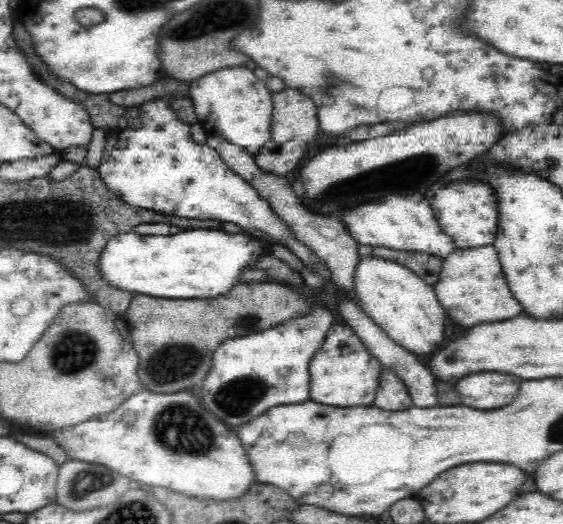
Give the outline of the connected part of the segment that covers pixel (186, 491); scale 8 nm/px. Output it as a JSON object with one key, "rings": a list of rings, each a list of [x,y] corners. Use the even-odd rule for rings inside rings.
{"rings":[[[142,389],[110,415],[96,415],[84,423],[68,427],[62,433],[56,433],[54,439],[68,453],[70,461],[104,465],[112,471],[118,471],[124,477],[130,477],[132,481],[152,487],[164,487],[166,491],[172,491],[180,497],[232,501],[246,497],[248,487],[256,483],[256,475],[252,473],[248,457],[244,455],[244,447],[240,447],[238,435],[232,433],[216,417],[212,417],[204,409],[204,405],[200,405],[200,401],[188,391],[162,395]]]}

